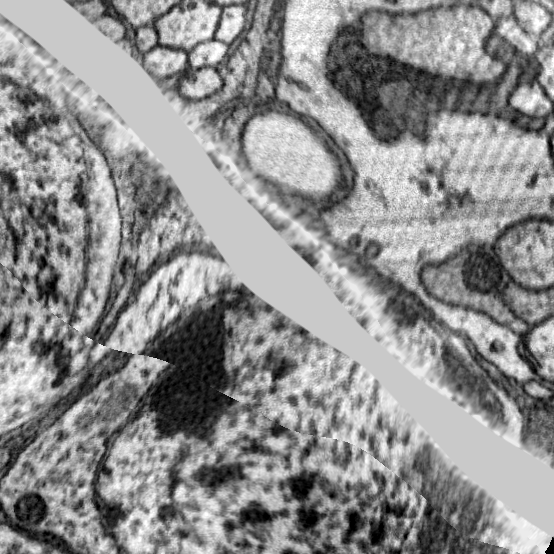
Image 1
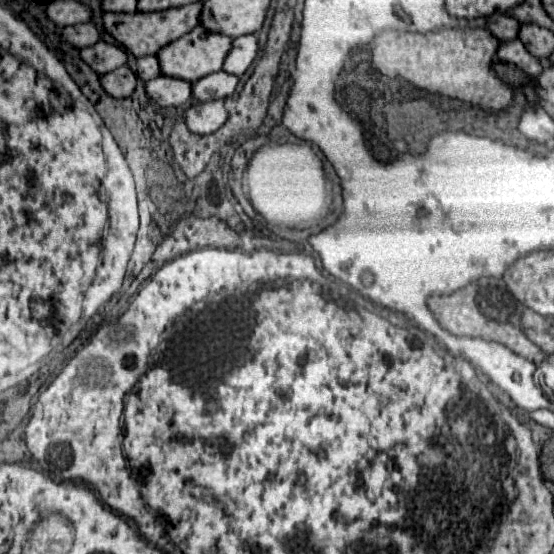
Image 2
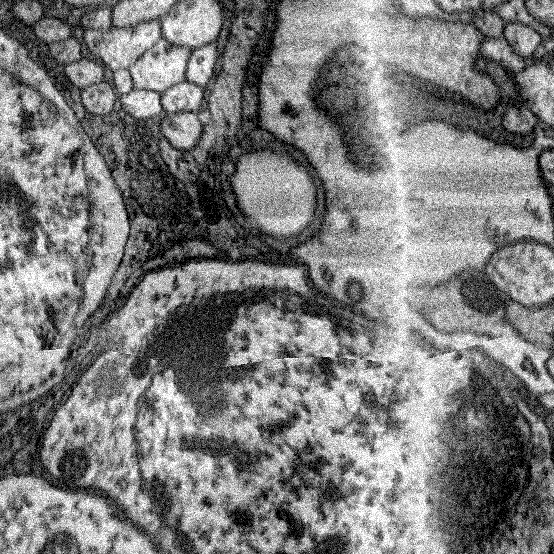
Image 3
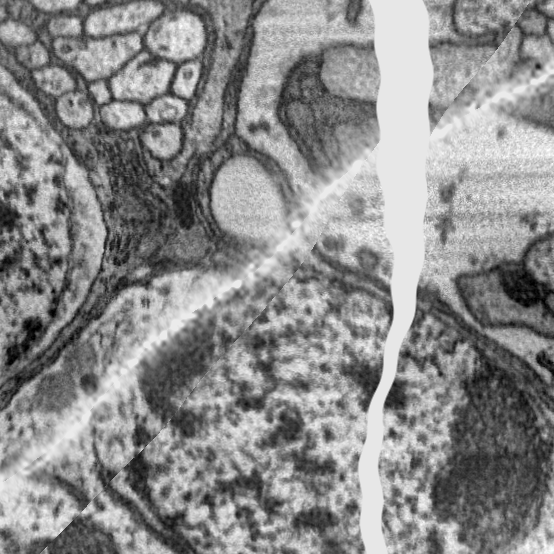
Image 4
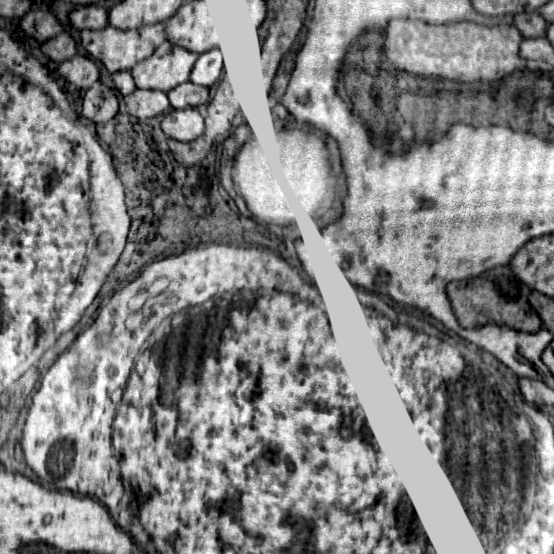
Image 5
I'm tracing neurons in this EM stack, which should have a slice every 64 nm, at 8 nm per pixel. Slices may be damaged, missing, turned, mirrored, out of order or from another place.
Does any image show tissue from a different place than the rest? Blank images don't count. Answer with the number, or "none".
none

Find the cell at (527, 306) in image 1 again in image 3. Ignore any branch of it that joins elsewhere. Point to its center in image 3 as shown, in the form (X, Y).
(535, 324)

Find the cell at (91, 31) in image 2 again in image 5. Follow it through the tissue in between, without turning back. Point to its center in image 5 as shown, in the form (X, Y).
(63, 48)

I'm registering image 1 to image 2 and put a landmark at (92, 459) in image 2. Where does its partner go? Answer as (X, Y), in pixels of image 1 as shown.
(64, 507)

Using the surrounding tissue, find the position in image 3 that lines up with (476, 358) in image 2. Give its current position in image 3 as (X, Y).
(491, 347)

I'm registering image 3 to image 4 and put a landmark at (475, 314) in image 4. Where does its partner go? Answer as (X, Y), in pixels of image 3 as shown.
(432, 325)

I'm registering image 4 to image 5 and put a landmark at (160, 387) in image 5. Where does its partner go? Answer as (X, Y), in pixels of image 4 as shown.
(146, 387)

